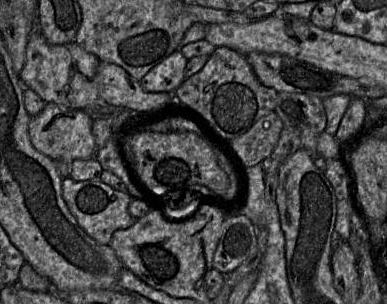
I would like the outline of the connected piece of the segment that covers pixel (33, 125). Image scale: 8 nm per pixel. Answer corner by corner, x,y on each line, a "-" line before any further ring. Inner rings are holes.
47,103
43,111
32,117
29,123
29,137
39,152
54,161
73,162
95,156
96,144
92,134
93,119
81,109
69,109
55,103

